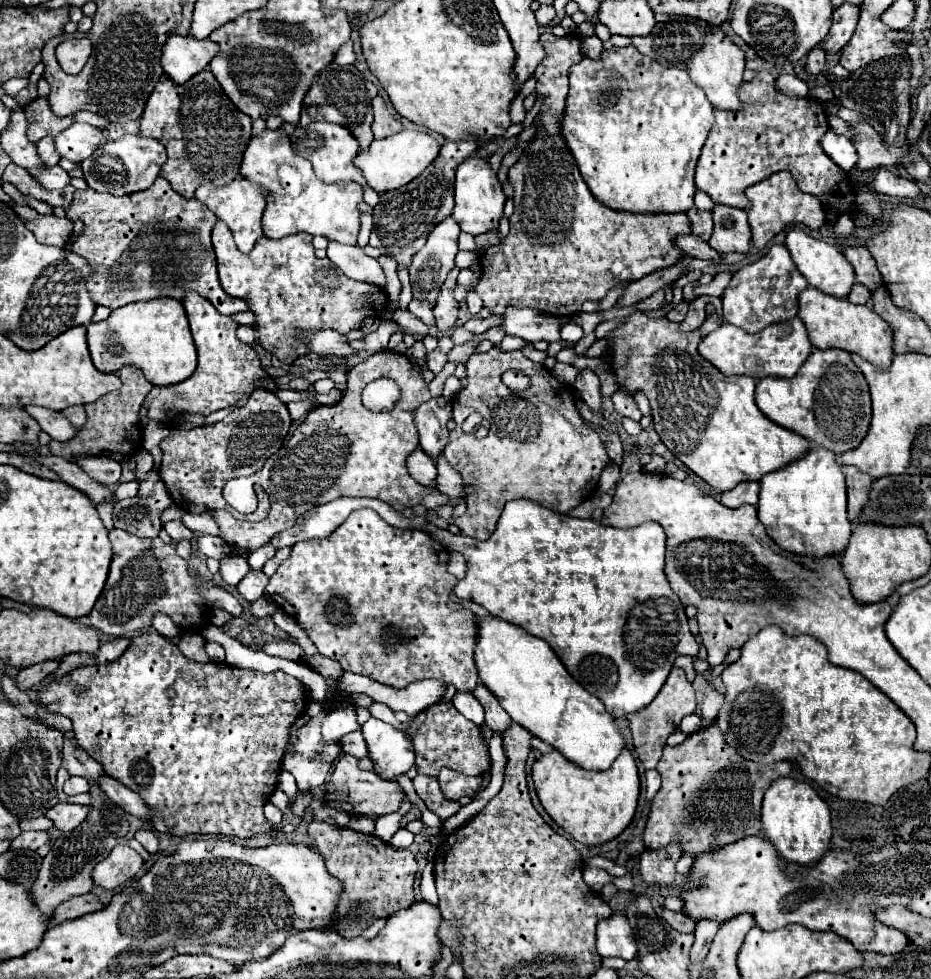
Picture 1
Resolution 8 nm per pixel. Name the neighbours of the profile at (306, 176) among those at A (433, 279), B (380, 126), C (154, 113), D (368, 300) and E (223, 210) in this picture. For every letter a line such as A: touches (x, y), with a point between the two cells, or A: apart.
A: apart
B: apart
C: touches (243, 153)
D: touches (288, 235)
E: touches (263, 196)

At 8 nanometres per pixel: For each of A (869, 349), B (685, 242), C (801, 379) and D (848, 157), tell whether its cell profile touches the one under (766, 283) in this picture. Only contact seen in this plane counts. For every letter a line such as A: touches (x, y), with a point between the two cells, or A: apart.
A: touches (797, 299)
B: apart
C: apart
D: apart

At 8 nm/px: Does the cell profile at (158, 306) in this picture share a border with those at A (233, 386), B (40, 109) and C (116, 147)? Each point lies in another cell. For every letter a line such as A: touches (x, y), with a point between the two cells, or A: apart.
A: touches (194, 347)
B: apart
C: apart

